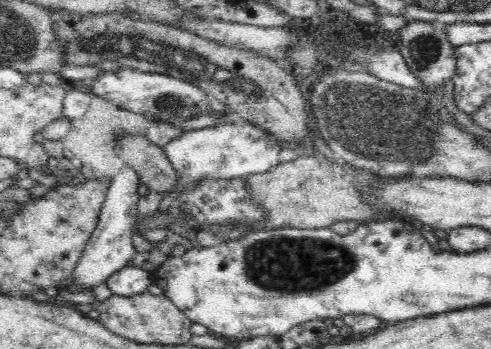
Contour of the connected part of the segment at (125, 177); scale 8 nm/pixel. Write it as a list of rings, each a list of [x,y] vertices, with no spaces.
[[[125,164],[112,179],[106,201],[100,212],[98,225],[87,243],[87,248],[83,250],[77,267],[72,272],[73,284],[85,287],[85,290],[106,282],[110,275],[127,266],[138,252],[135,250],[133,229],[138,216],[138,202],[141,200],[138,193],[138,187],[141,185],[140,178],[135,169]]]

